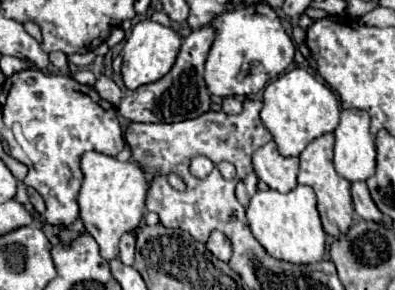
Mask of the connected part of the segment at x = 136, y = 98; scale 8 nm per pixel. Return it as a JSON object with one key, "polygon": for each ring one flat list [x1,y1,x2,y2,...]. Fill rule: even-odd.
{"polygon":[[202,27,198,31,192,31,180,47,178,59,170,73,156,83,138,87,132,91,128,97,122,99,118,111,122,117,128,121,140,121,140,123,174,123,174,121,186,121,186,119,196,119,204,113,210,111,210,91,204,83,204,61,210,51,210,45,214,41,214,29,212,27],[142,91,152,91,154,99,142,99]]}

